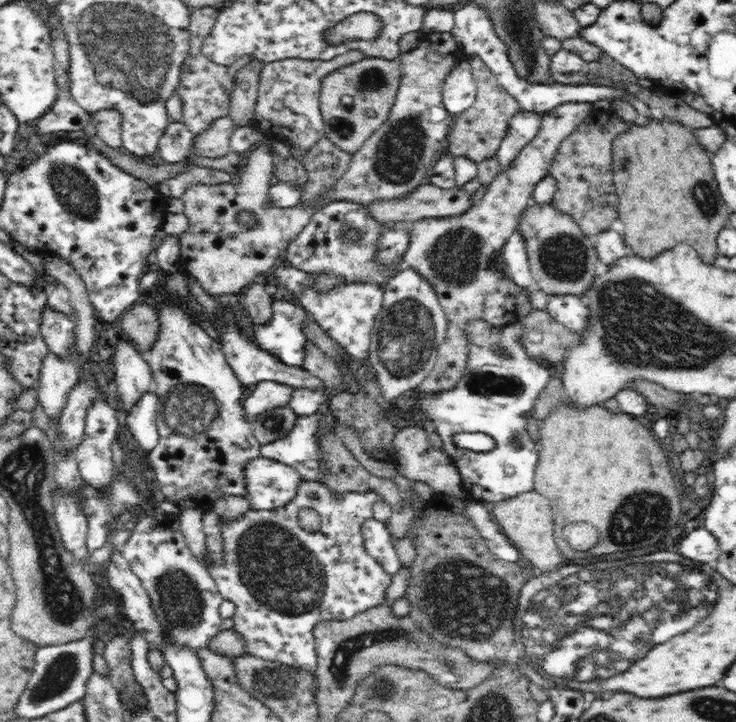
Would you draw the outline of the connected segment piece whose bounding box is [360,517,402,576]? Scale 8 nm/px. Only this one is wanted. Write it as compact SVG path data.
M374 517L365 519L360 528L363 549L394 576L402 565L387 526Z

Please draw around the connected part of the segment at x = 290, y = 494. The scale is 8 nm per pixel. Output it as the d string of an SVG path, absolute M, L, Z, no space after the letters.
M263 457L248 463L245 474L250 492L248 502L255 503L256 510L275 510L287 506L304 482L289 464Z

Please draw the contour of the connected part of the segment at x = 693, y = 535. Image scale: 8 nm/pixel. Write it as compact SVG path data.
M697 528L690 532L679 544L679 552L690 560L710 563L717 560L720 547L716 536L705 528Z

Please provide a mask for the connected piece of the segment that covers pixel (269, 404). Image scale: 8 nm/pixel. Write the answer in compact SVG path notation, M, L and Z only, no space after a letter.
M264 381L251 388L250 394L244 401L244 409L250 420L261 412L274 407L286 407L292 398L294 387L274 381Z

